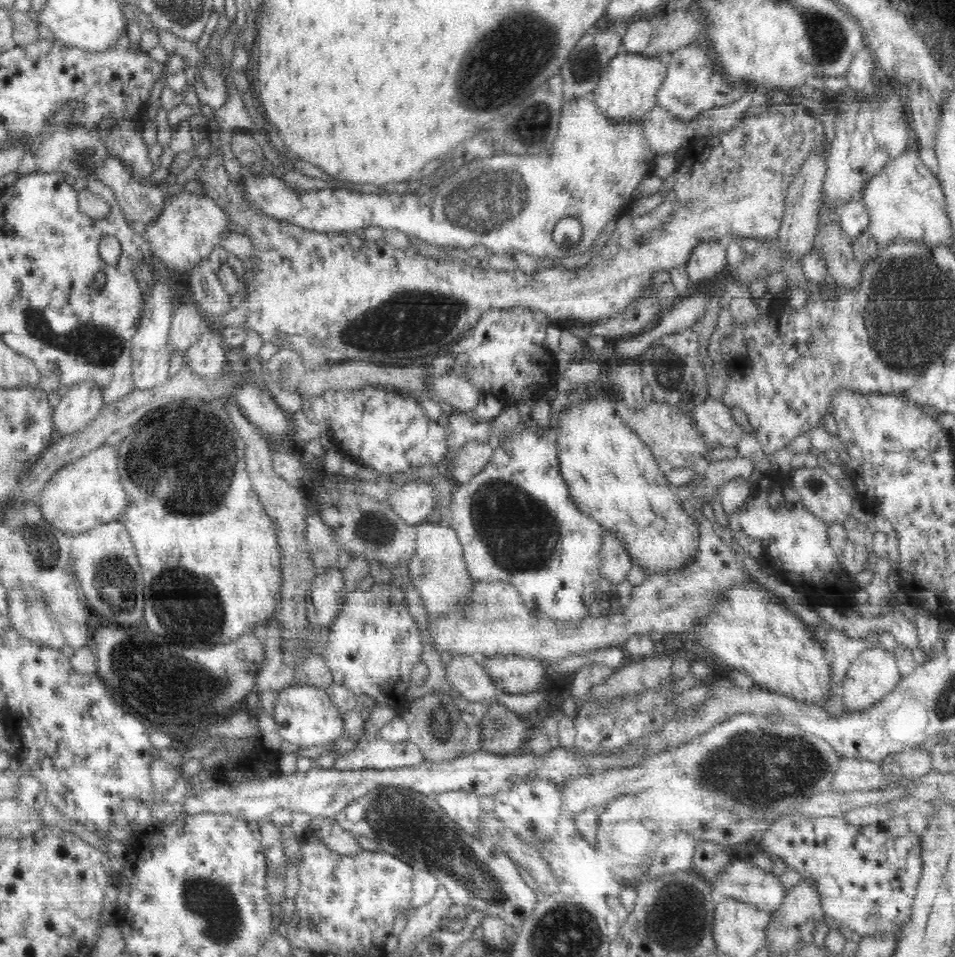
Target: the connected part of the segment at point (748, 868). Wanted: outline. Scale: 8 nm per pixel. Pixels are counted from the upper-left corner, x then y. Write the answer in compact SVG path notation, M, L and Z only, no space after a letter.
M737 856L725 869L712 884L716 898L737 898L769 914L781 907L787 889L778 875L764 872L744 856Z

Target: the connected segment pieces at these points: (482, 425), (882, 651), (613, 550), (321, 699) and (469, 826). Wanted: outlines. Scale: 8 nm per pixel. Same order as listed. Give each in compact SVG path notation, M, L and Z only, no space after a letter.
M454 411L449 416L449 427L448 451L462 448L468 440L489 442L490 423L488 421L470 419L466 413Z
M890 645L870 647L850 664L848 674L843 680L841 692L842 700L846 704L845 708L852 712L864 710L876 704L878 700L882 700L886 694L896 688L900 678L898 660Z
M604 529L600 544L602 578L610 583L622 595L625 591L626 574L633 564L633 559L627 553L624 543L611 530Z
M292 684L269 698L267 704L276 721L283 747L297 751L310 750L310 744L326 744L330 740L346 736L344 716L341 716L323 688Z
M446 790L436 794L442 810L457 822L466 832L478 836L478 820L480 820L479 795L465 790Z

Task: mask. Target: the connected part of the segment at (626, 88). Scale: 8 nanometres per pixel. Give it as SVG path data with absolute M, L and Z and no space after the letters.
M620 52L610 59L606 70L602 73L602 76L598 78L596 82L596 88L590 93L590 97L593 99L598 111L606 115L606 119L614 119L614 121L636 121L640 122L642 116L652 109L655 105L658 105L656 100L656 94L658 88L667 74L667 60L666 58L659 59L654 56L646 56L641 53L632 52Z

